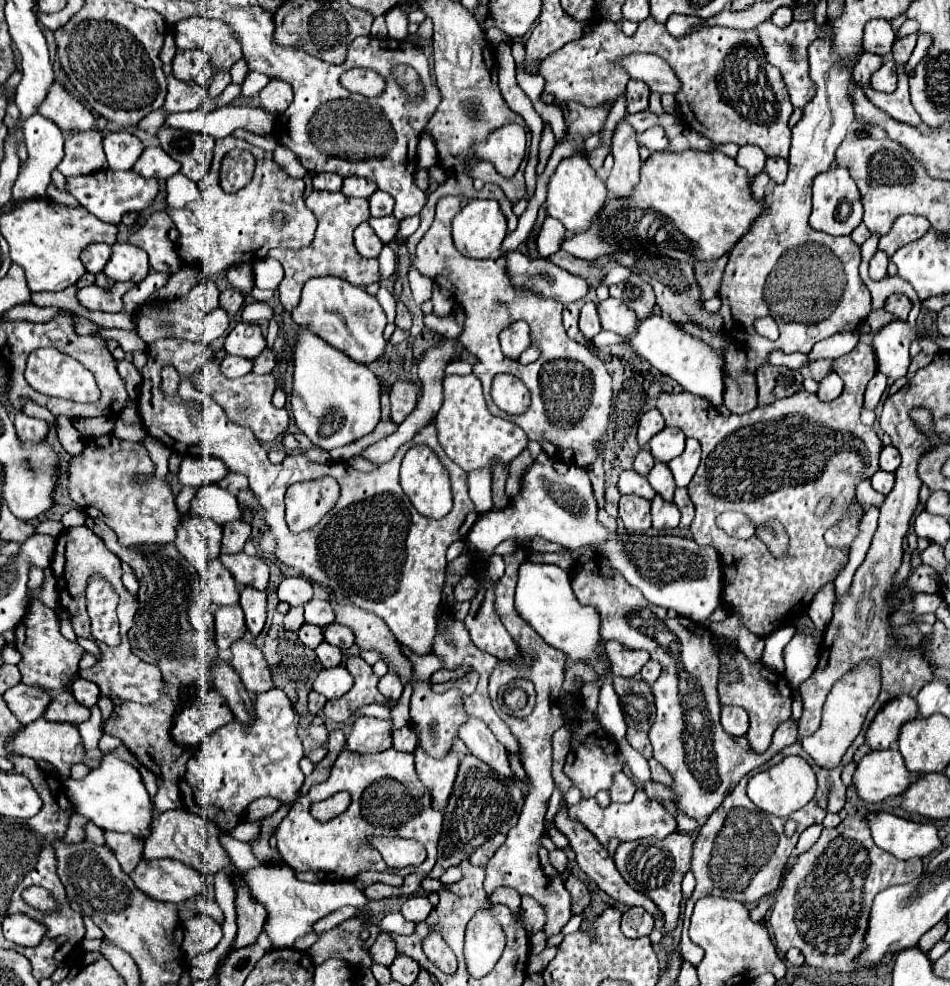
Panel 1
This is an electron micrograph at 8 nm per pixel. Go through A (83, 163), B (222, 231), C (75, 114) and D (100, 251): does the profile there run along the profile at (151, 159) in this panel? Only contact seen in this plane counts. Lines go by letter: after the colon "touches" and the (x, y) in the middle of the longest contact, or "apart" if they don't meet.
A: apart
B: apart
C: apart
D: apart

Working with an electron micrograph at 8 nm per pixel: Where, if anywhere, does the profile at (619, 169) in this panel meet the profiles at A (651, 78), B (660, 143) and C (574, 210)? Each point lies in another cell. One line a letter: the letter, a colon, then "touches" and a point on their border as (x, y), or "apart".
A: apart
B: touches (636, 139)
C: touches (606, 190)

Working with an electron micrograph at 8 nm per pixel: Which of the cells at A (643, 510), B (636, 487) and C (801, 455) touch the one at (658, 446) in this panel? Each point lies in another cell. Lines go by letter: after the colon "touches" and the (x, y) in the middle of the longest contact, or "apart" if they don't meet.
A: apart
B: apart
C: touches (678, 429)

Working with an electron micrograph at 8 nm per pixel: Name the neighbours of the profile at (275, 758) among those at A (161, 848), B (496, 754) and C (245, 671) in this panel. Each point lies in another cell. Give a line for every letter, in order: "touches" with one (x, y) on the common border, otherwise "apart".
A: touches (202, 818)
B: apart
C: touches (264, 691)

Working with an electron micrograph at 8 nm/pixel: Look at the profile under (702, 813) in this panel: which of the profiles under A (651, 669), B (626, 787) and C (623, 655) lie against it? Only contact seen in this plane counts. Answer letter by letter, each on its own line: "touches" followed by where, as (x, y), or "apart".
A: touches (660, 669)
B: apart
C: touches (629, 647)

